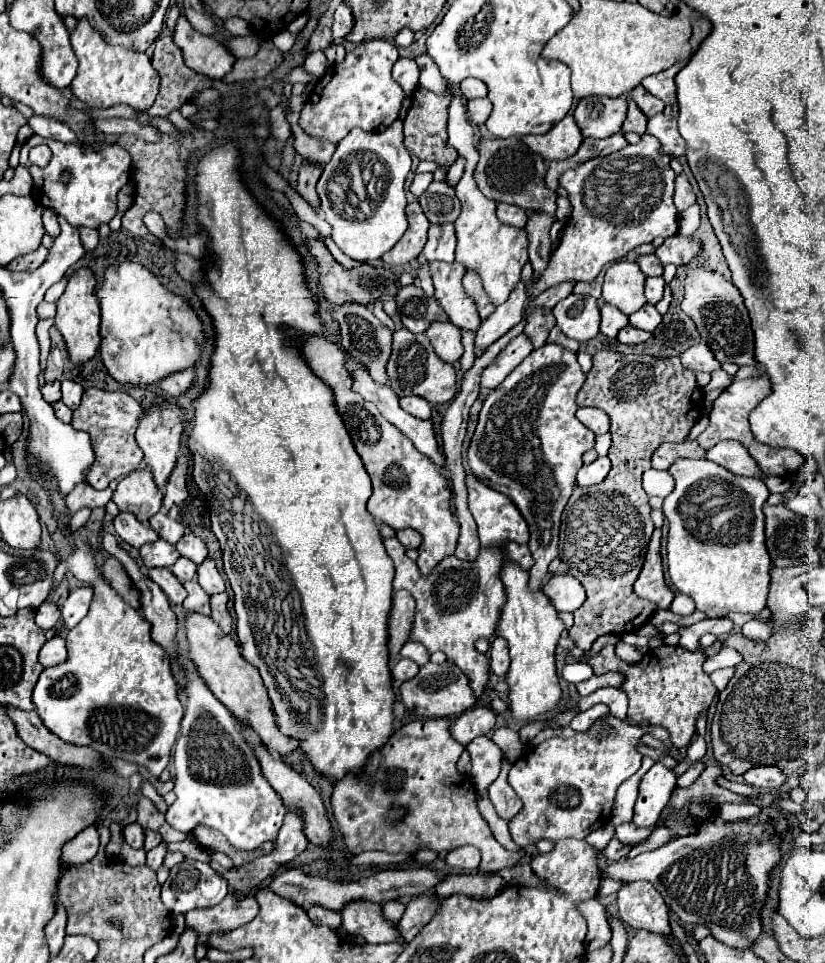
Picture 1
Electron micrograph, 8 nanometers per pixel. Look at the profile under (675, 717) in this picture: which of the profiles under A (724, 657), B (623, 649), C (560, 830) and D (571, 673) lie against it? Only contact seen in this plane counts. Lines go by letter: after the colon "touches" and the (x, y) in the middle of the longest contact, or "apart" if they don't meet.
A: touches (702, 667)
B: touches (625, 660)
C: touches (654, 725)
D: touches (590, 666)

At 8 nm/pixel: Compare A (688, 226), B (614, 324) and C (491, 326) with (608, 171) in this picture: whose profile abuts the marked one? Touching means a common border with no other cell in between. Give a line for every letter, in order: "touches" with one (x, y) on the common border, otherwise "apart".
A: touches (678, 222)
B: apart
C: touches (526, 291)

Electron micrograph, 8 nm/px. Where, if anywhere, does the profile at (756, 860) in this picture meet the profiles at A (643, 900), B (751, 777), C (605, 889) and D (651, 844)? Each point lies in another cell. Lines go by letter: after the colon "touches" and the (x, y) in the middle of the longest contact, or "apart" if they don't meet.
A: touches (654, 888)
B: apart
C: touches (613, 879)
D: touches (649, 850)

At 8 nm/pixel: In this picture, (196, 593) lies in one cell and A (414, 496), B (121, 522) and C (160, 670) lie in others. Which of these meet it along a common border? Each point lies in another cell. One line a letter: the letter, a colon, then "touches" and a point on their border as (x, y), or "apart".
A: apart
B: apart
C: apart

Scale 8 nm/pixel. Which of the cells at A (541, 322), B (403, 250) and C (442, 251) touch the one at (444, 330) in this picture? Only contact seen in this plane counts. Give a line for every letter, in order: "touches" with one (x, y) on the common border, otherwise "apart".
A: apart
B: apart
C: apart

